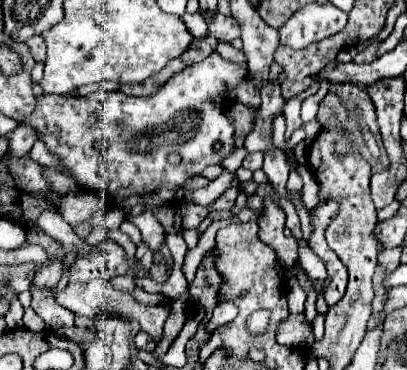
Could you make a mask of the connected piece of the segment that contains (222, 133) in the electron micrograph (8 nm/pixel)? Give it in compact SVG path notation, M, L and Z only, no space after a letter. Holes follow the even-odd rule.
M214 52L206 60L186 66L184 70L170 76L158 88L158 92L150 96L126 96L120 90L116 92L98 90L84 98L46 94L44 98L38 100L34 112L24 122L36 128L38 138L46 142L48 150L62 160L62 164L74 174L74 178L82 184L86 192L96 194L100 190L108 190L108 196L114 196L114 204L120 208L132 208L136 204L146 206L146 212L140 214L140 218L134 216L126 216L126 218L140 228L142 240L150 246L150 250L156 250L164 242L166 234L162 224L154 218L154 208L172 204L176 200L176 190L180 188L182 182L190 178L192 170L204 170L210 164L220 164L234 150L232 146L234 126L224 110L230 106L230 102L224 102L224 106L220 106L220 100L234 100L234 88L242 82L246 74L248 74L246 66L230 64L222 60L218 52ZM96 140L108 140L110 148L106 152L98 152L94 148ZM216 140L222 142L220 150L214 150ZM172 152L180 156L178 164L172 164L168 160Z

